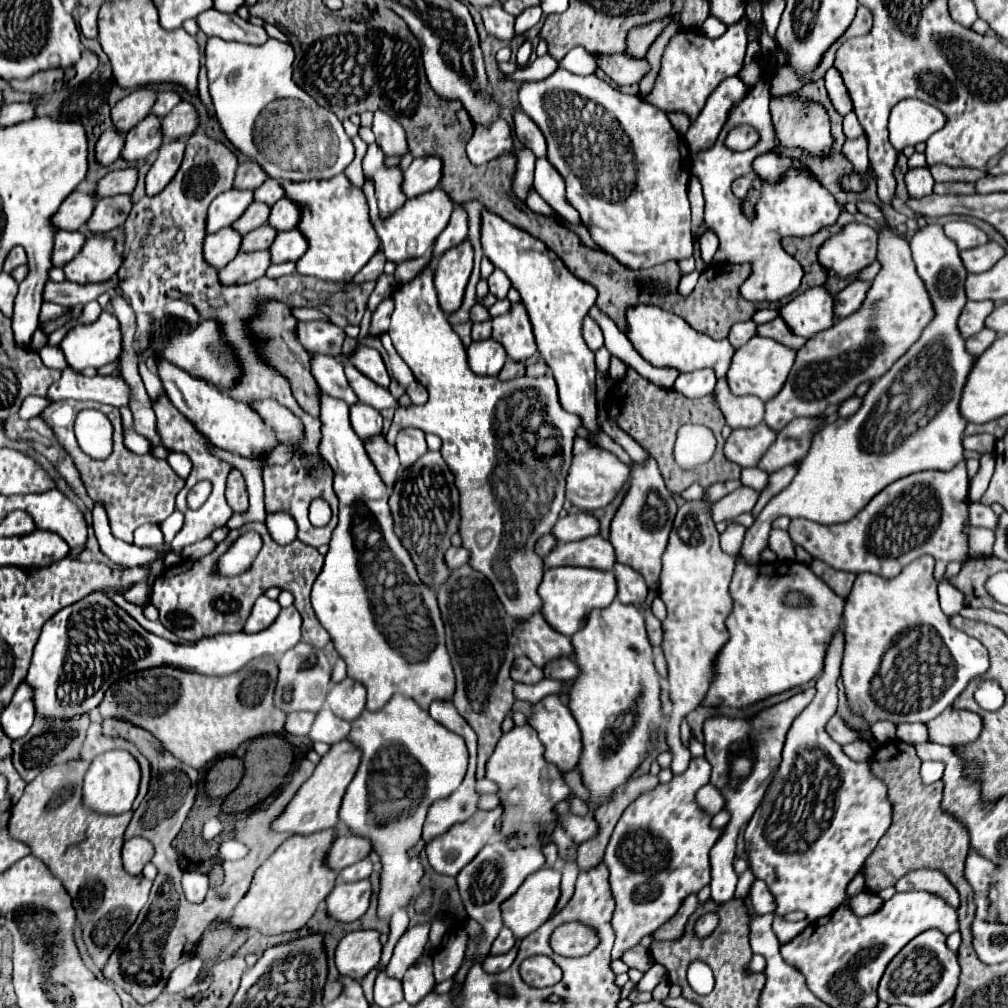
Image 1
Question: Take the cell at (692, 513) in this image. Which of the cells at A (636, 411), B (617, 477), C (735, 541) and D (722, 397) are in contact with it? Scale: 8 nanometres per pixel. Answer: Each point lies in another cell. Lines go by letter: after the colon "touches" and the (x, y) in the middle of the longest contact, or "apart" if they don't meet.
A: touches (722, 481)
B: apart
C: touches (722, 550)
D: apart

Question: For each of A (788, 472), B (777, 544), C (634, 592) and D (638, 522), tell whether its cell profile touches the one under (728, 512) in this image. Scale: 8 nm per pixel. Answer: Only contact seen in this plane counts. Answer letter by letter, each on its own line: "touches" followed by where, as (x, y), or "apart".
A: touches (755, 503)
B: apart
C: apart
D: apart

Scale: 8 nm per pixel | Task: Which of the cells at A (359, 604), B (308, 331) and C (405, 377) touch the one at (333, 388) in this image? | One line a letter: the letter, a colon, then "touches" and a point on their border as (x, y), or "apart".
A: touches (336, 397)
B: touches (325, 355)
C: apart

